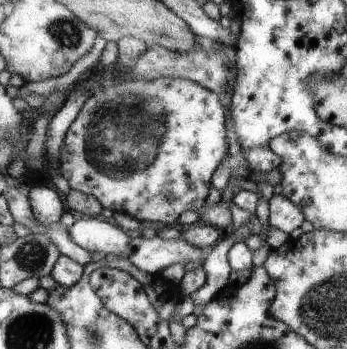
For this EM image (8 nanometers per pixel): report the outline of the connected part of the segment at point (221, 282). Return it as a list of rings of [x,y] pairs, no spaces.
[[[244,224],[236,233],[222,239],[213,247],[212,253],[204,260],[203,268],[207,275],[204,285],[190,294],[195,307],[200,304],[207,304],[214,299],[228,284],[228,276],[233,270],[228,263],[227,253],[232,244],[244,240],[251,233],[251,225]]]

